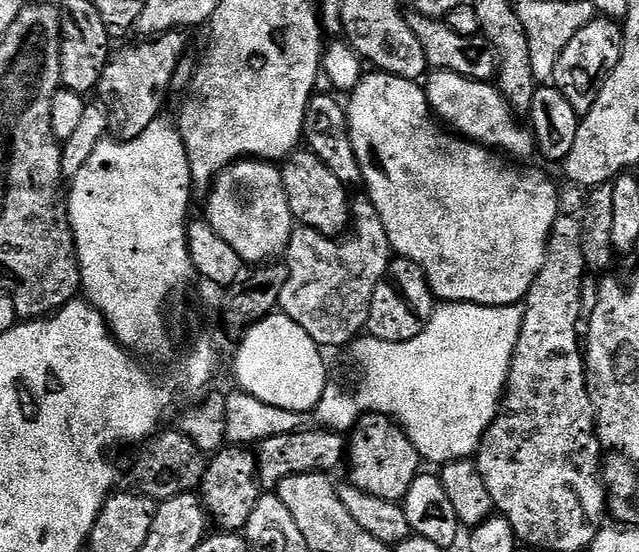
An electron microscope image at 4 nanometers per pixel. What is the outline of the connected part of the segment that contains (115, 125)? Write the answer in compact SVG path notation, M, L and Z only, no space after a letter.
M183 30L162 32L160 36L140 39L140 44L131 44L114 53L108 60L99 79L98 99L107 108L107 127L112 137L120 141L137 138L154 120L160 119L163 103L173 92L171 83L177 66L188 55L188 33Z

